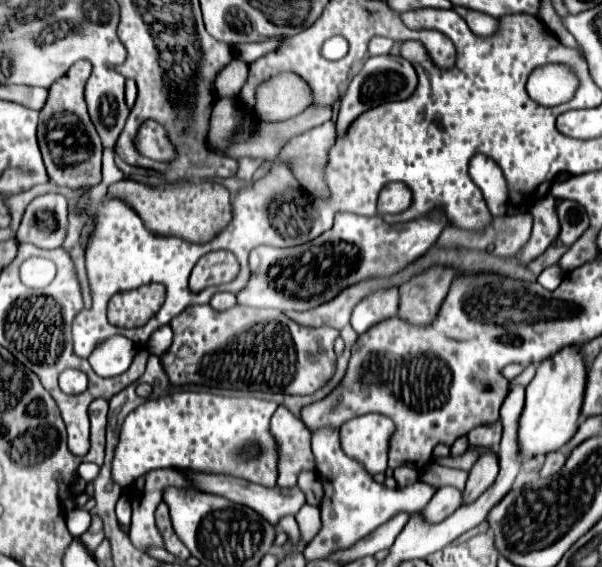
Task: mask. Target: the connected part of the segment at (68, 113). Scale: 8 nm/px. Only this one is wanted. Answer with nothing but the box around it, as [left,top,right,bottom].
[38,60,102,190]

